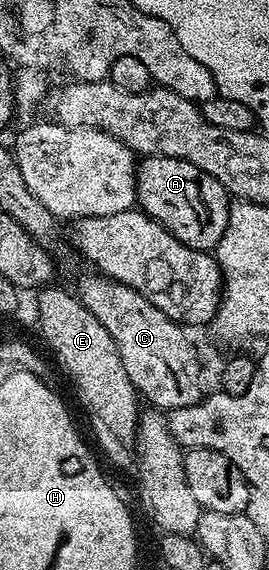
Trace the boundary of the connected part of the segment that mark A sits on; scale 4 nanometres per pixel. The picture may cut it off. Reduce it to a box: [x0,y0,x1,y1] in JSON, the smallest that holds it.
[136,156,231,252]

